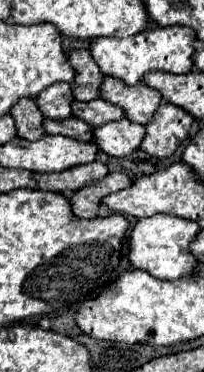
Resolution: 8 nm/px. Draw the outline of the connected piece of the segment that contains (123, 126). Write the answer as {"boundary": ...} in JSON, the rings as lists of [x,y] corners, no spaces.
{"boundary":[[[119,119],[97,127],[93,133],[93,141],[103,153],[111,157],[127,157],[139,149],[143,141],[143,133],[145,133],[143,125],[135,125],[133,121]]]}

